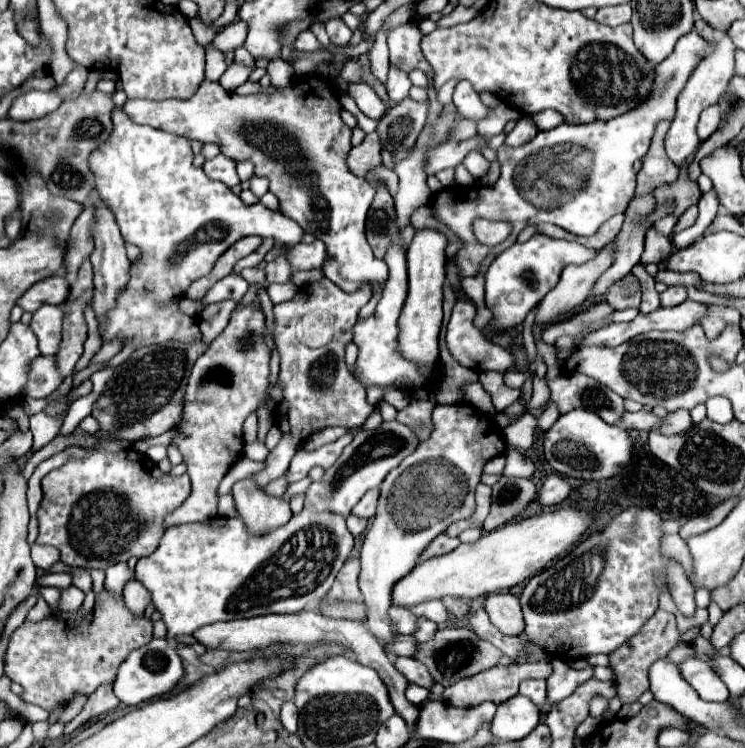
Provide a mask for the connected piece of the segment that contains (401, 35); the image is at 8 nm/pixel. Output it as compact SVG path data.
M405 23L387 31L387 45L389 45L389 61L403 73L411 73L413 69L421 69L427 77L435 77L433 67L421 53L421 37L423 33L415 23Z

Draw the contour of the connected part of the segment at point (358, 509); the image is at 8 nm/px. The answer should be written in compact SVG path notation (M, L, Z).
M379 489L367 491L365 497L361 497L361 501L353 507L353 515L355 517L363 517L363 519L371 519L375 515L375 507L377 507L377 499L379 499Z

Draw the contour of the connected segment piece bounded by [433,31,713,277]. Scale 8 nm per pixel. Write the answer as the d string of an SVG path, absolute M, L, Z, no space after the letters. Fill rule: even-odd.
M691 31L689 35L683 35L679 41L677 41L677 45L675 45L675 51L663 61L663 63L659 63L657 67L655 67L655 79L653 79L653 85L651 85L651 93L649 93L649 97L639 105L639 107L635 107L635 109L631 109L631 111L627 111L627 113L623 113L623 115L619 115L619 117L615 117L615 119L609 119L609 121L593 121L593 123L583 123L583 125L569 125L569 123L563 123L563 125L559 125L559 127L555 127L555 129L549 129L549 131L539 131L537 133L537 137L535 139L531 139L529 143L525 143L525 145L521 145L521 147L509 147L509 145L501 145L499 147L499 151L497 151L497 157L499 157L499 165L501 165L501 177L497 179L497 183L495 183L495 187L475 187L475 189L463 189L463 187L459 187L459 185L451 185L451 187L445 187L439 195L435 195L435 201L433 201L433 207L435 207L435 215L453 231L453 233L457 233L461 239L463 239L463 243L465 243L465 247L457 253L457 263L459 263L459 267L461 267L461 273L463 273L463 277L473 277L475 273L477 273L477 269L479 269L479 263L483 261L483 257L491 251L491 253L501 253L501 251L505 251L507 247L511 247L513 243L515 243L515 239L517 239L517 235L527 227L527 225L535 225L535 223L553 223L553 225L559 225L559 227L563 227L565 231L569 231L569 233L573 233L573 235L595 235L597 233L597 229L609 219L609 217L613 217L615 213L623 213L625 211L625 207L627 207L627 203L631 201L631 197L635 195L635 171L633 171L633 163L635 161L639 161L639 159L643 159L645 157L645 153L649 151L649 145L651 145L651 137L653 137L653 133L655 133L655 127L657 127L657 123L659 121L671 121L673 117L675 117L675 99L677 99L677 95L683 91L683 87L685 87L685 83L687 83L687 79L689 79L689 75L693 73L693 69L697 67L697 63L701 63L701 59L705 59L705 55L709 55L711 53L711 49L713 49L713 45L709 43L709 41L705 41L699 33L695 33L695 31ZM559 145L567 145L569 147L569 151L573 151L571 155L571 159L569 159L569 155L567 155L567 159L563 157L565 153L561 153L563 151L563 147L559 147ZM587 151L591 151L591 159L589 159L589 171L587 171L587 179L585 179L585 155L587 155ZM485 211L499 211L499 221L507 221L513 229L511 229L511 233L509 233L509 237L503 241L503 243L499 243L497 247L489 247L489 245L481 245L477 239L475 239L475 235L473 235L473 221L475 219L485 219Z

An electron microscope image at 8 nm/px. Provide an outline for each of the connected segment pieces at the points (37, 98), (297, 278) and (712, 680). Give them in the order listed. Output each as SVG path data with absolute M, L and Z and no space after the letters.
M31 91L21 97L17 97L9 109L9 117L15 121L35 121L41 119L53 111L59 109L61 97L55 93L43 93L43 91Z
M313 269L313 271L295 271L295 273L293 273L293 283L295 283L297 287L301 287L301 285L305 285L305 283L313 283L313 281L317 281L317 279L323 279L321 269Z
M695 657L685 659L681 665L681 675L683 679L699 693L703 701L727 701L729 691L725 683L713 673L713 669L705 667L705 663L697 661Z

